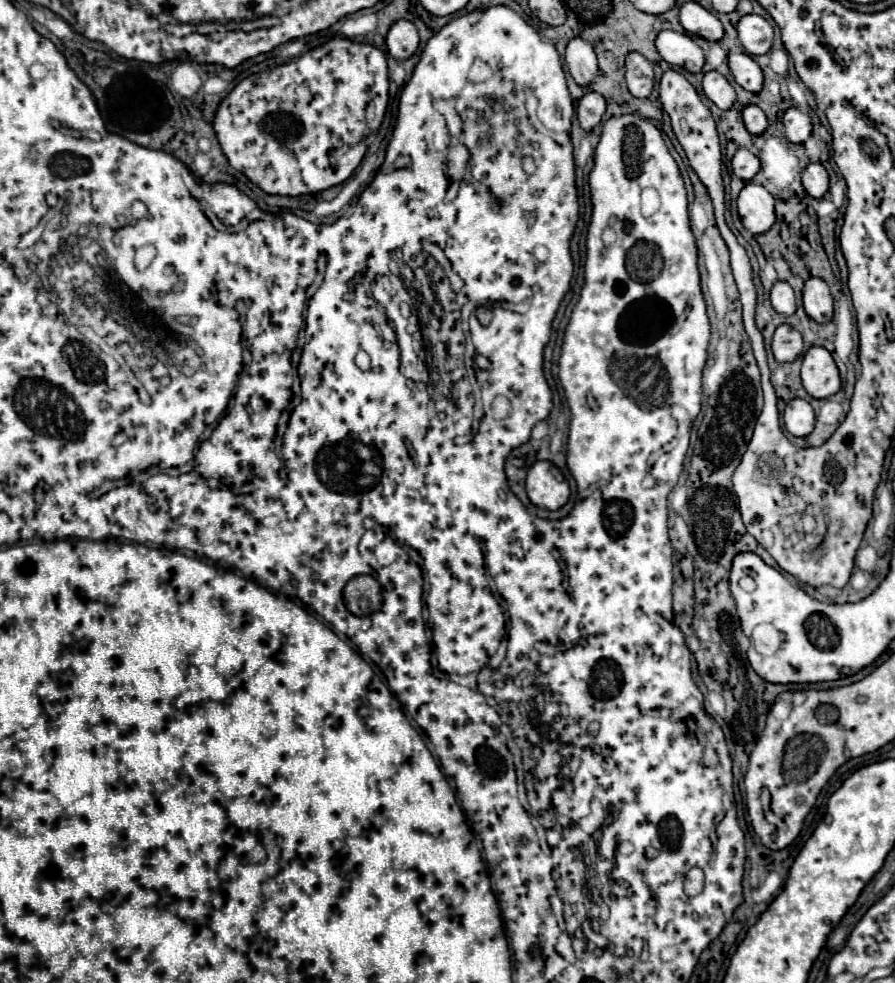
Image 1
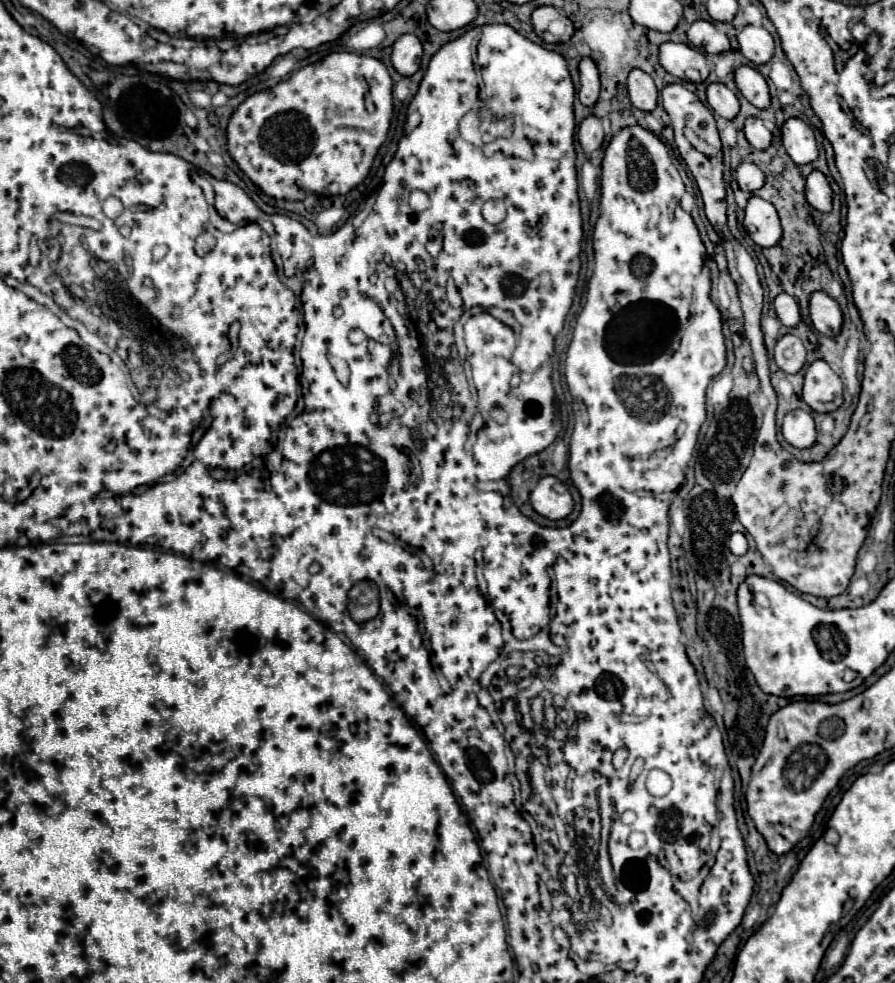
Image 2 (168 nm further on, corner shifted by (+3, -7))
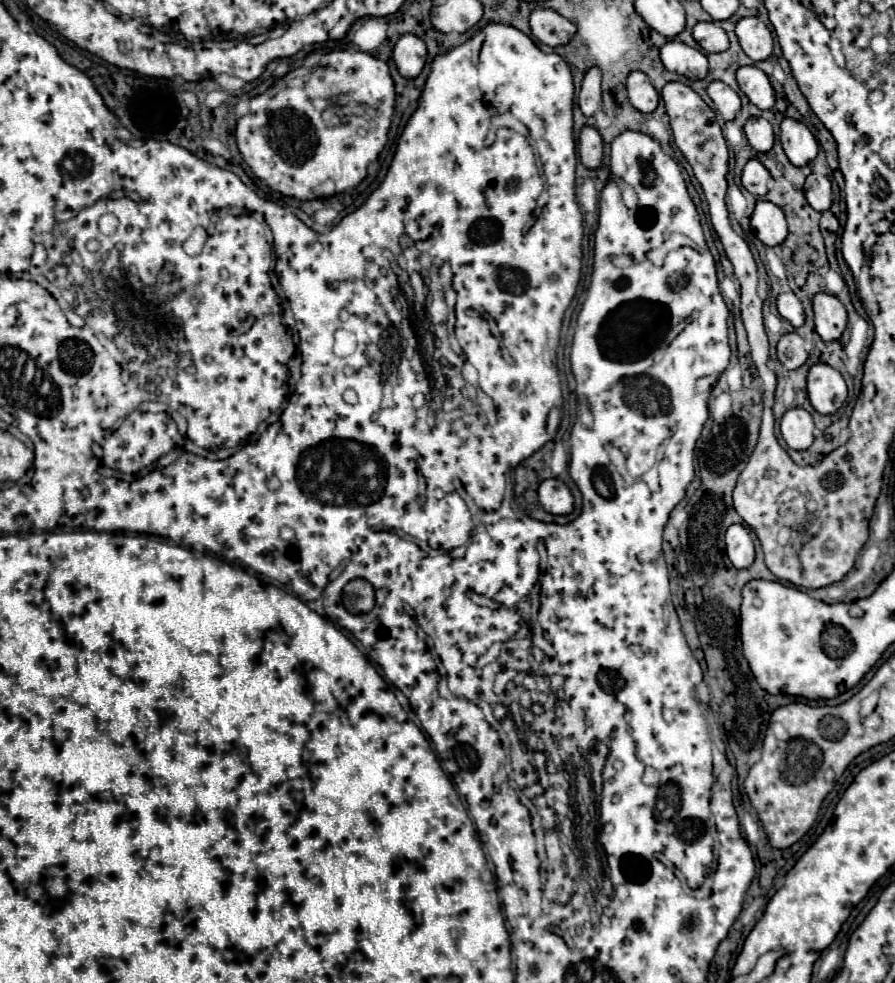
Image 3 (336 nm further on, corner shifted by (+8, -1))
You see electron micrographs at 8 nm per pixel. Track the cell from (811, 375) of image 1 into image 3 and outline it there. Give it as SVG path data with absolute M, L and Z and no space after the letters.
M817 364L809 370L807 394L819 414L835 414L847 400L847 384L839 370Z

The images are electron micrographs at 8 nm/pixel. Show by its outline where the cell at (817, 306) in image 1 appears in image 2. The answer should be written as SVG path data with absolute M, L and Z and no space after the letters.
M814 292L810 296L810 320L820 334L836 336L842 328L842 312L838 302L824 292Z

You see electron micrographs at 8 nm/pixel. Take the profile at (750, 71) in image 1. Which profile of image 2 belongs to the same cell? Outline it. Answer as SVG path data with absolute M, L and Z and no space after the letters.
M740 66L734 70L734 82L740 90L740 94L754 104L756 108L768 108L770 106L770 92L764 76L756 72L752 66Z

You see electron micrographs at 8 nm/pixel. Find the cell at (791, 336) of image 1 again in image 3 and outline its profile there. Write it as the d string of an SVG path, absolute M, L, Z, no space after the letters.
M797 332L783 334L777 344L777 356L787 370L797 370L799 366L803 366L807 360L803 338Z

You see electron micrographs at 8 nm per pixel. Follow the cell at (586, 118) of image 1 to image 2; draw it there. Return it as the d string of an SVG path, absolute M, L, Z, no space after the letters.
M594 114L586 116L578 128L578 142L584 148L586 154L590 154L592 150L598 150L602 146L604 140L604 128L602 128L602 120Z

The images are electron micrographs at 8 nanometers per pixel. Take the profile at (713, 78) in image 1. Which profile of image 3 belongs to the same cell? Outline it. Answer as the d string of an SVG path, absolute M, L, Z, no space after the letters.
M719 80L709 84L707 94L725 120L733 120L737 116L737 112L741 110L741 98L737 96L737 92Z

